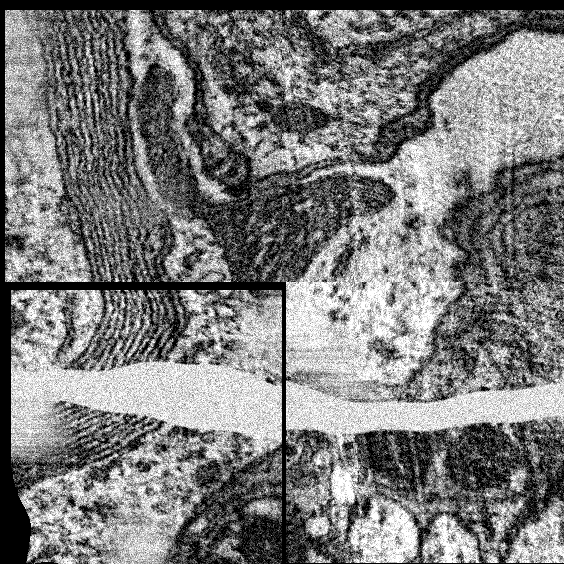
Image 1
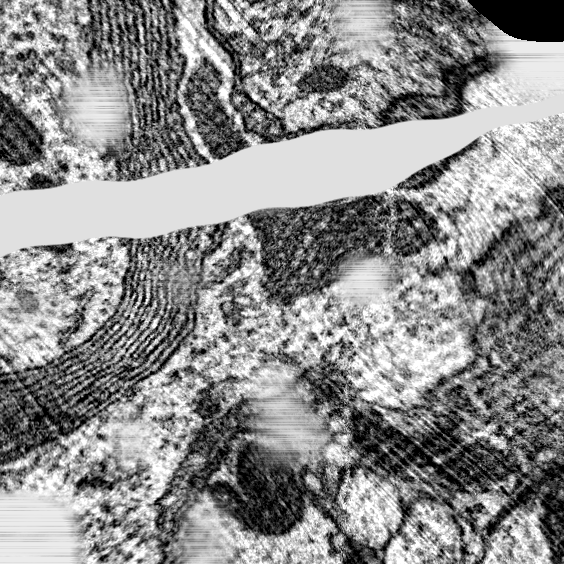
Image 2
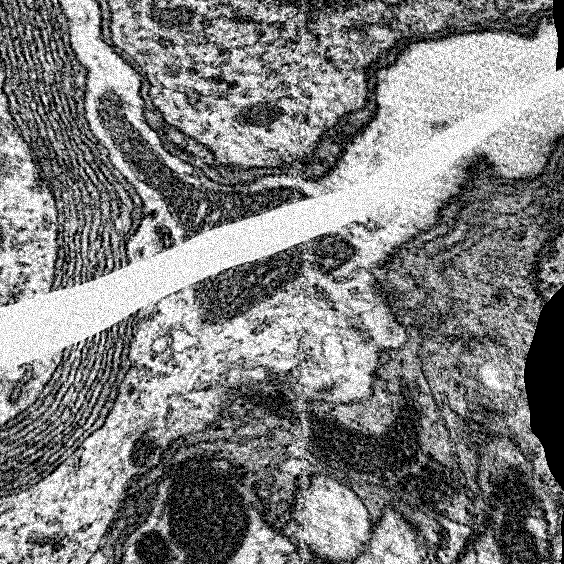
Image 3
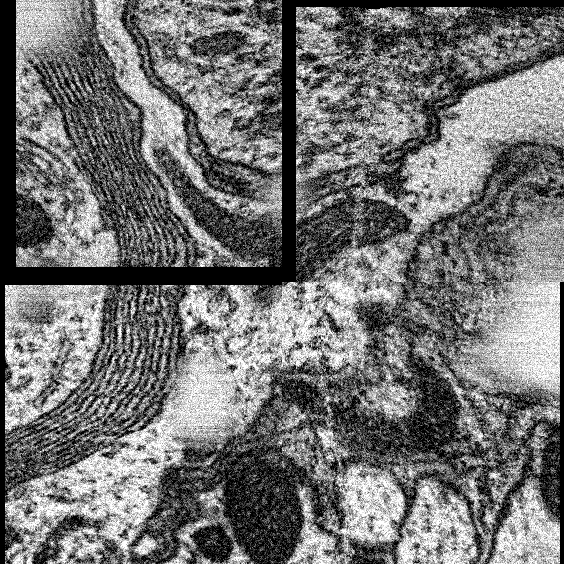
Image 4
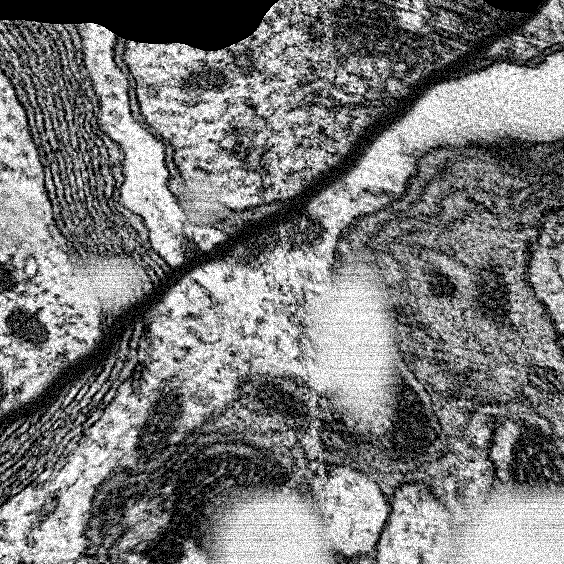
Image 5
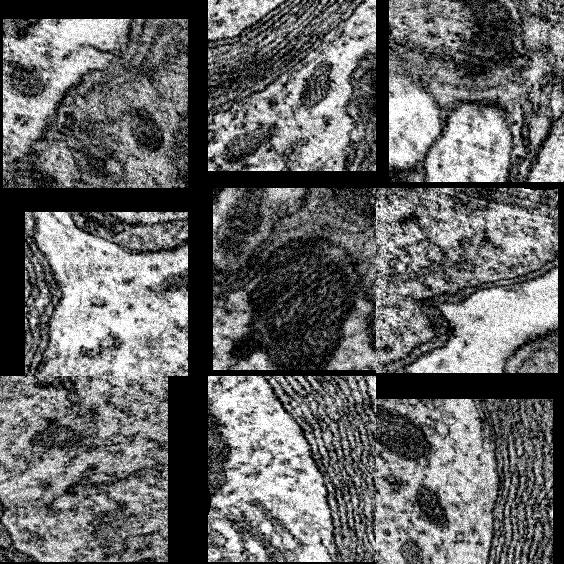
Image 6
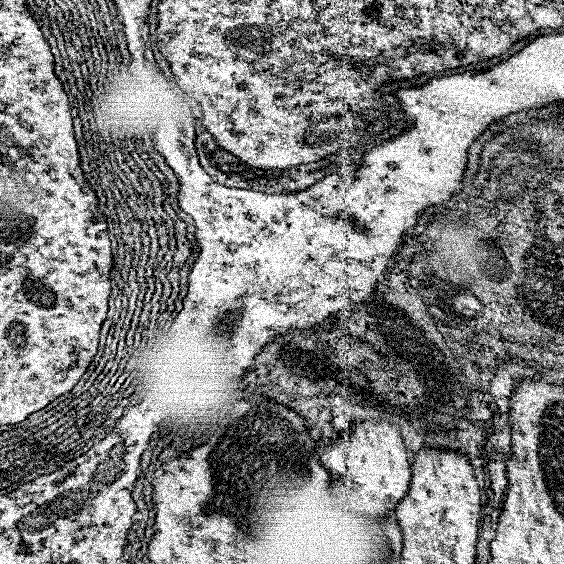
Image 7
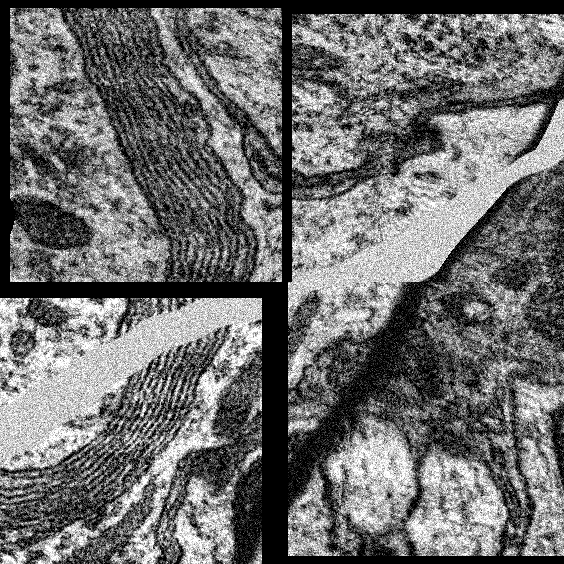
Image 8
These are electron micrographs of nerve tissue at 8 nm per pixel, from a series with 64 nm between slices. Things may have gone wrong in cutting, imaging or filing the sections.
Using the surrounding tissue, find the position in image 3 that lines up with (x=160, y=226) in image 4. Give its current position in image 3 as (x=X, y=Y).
(x=106, y=186)

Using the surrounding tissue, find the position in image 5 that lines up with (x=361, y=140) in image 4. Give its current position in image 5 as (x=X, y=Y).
(x=306, y=170)

